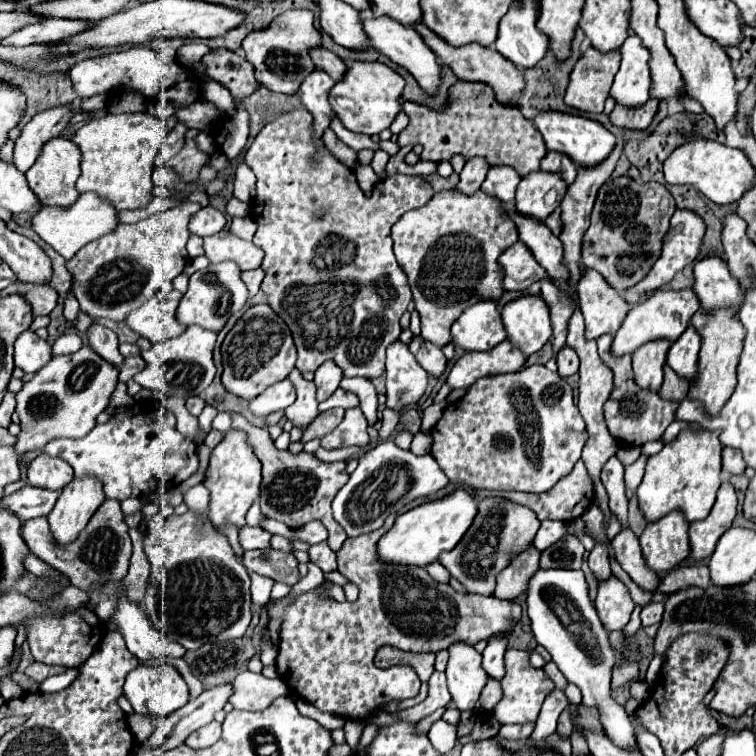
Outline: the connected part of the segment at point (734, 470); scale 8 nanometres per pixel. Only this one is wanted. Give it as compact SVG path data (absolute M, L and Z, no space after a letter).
M724 448L722 450L722 468L724 472L728 474L744 474L744 468L746 468L746 462L742 458L742 452L736 450L736 448Z

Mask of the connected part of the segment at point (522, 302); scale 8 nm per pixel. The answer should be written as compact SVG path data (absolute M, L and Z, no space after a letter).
M520 296L502 308L502 322L508 340L530 356L552 336L550 314L540 296Z

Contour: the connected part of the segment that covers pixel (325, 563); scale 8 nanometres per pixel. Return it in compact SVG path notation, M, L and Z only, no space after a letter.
M320 542L320 544L314 544L310 550L310 560L316 562L324 572L334 572L336 570L336 552L328 546L328 542Z

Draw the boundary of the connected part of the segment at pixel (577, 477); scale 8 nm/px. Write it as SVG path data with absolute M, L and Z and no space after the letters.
M580 460L574 470L564 476L554 488L550 488L548 492L544 494L526 494L526 492L484 492L484 490L476 490L478 496L504 496L508 500L516 500L528 508L532 508L536 512L536 516L540 520L544 518L552 518L552 520L574 520L578 516L582 516L586 512L586 508L594 502L594 484L592 484L592 478L588 476L588 470L584 468L584 462Z

